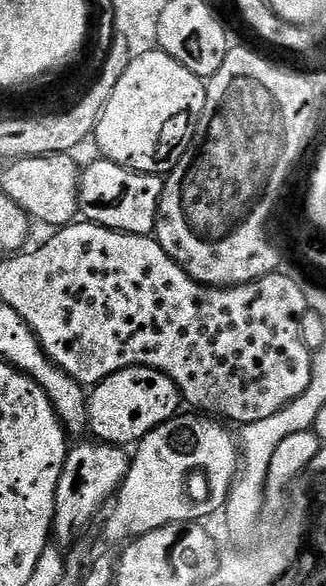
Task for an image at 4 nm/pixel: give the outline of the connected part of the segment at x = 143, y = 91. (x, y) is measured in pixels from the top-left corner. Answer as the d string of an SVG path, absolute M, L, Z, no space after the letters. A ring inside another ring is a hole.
M156 48L144 55L132 57L96 122L93 141L95 140L95 146L99 149L98 157L121 164L139 174L165 176L187 151L187 146L195 134L195 126L199 123L199 113L205 108L206 99L207 82L198 78L189 68L183 67L165 51Z

